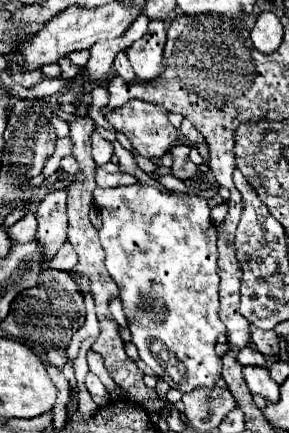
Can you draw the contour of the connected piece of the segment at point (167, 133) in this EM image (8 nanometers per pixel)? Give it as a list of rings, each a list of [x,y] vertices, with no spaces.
[[[140,99],[128,101],[128,103],[122,105],[120,109],[110,111],[110,113],[106,115],[106,121],[108,121],[116,131],[122,131],[122,133],[130,139],[132,147],[134,147],[142,157],[148,157],[148,159],[152,159],[152,157],[162,157],[168,149],[172,149],[172,145],[176,145],[176,137],[178,137],[178,135],[186,137],[192,145],[204,141],[202,133],[200,133],[188,119],[182,121],[182,127],[180,127],[180,129],[176,129],[176,127],[172,127],[172,123],[168,121],[168,111],[166,111],[166,109],[156,107],[156,105],[150,105],[150,103],[140,101]]]

